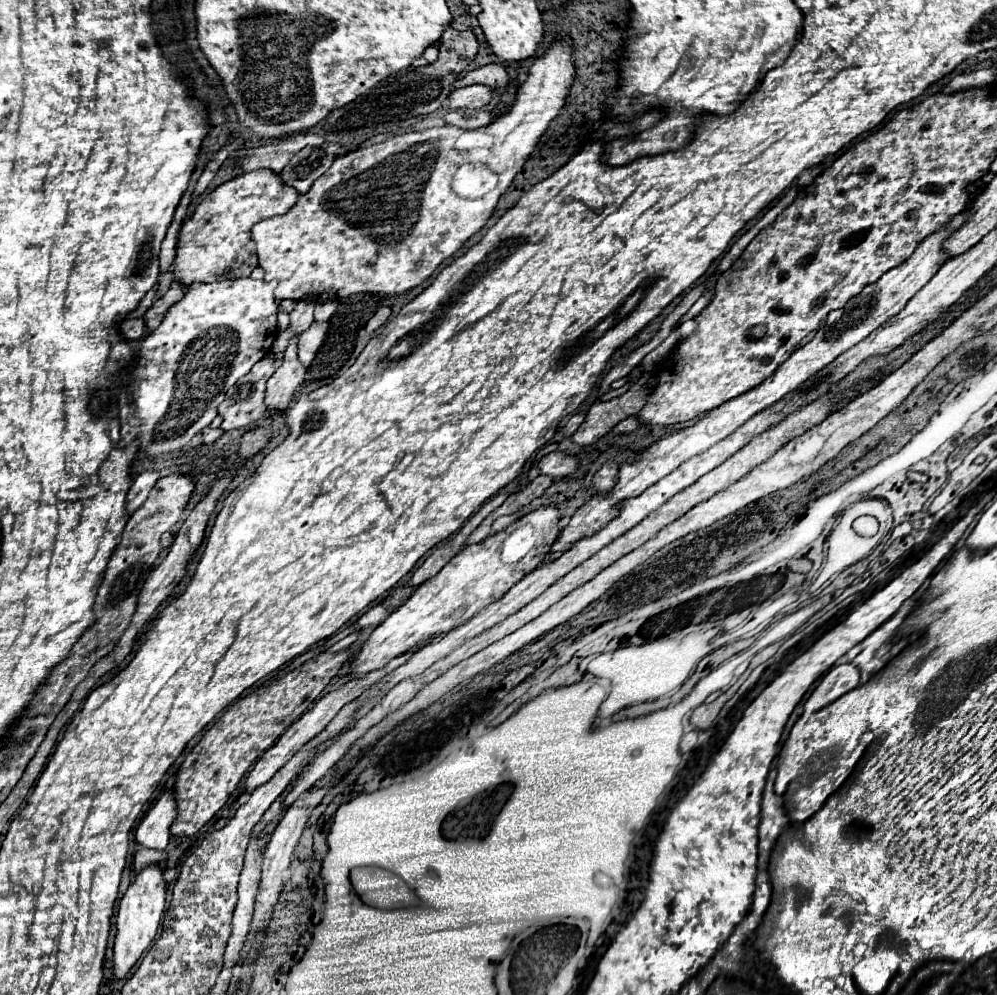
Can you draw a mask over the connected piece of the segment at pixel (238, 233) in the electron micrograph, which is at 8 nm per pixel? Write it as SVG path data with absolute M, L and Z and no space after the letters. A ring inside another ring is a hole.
M270 170L246 172L220 184L182 224L174 260L176 280L182 284L216 282L228 274L238 274L238 270L242 270L242 276L250 276L252 268L258 266L250 228L260 220L284 214L296 204L298 196L300 194L290 190L290 186L282 186L282 178L278 178L278 174L270 174ZM238 256L242 256L242 266L236 266Z

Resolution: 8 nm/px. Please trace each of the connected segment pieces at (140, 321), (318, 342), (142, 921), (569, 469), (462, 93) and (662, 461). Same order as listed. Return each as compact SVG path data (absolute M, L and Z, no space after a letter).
M128 318L120 324L120 336L126 340L138 340L144 336L144 318Z
M328 322L324 324L312 324L306 332L300 334L300 340L298 340L298 358L304 366L310 366L318 348L322 346L324 342L324 336L328 332Z
M158 862L144 866L136 880L128 886L126 894L120 900L118 908L118 920L116 920L116 942L114 942L114 974L116 978L124 978L128 970L138 962L138 958L144 954L144 950L152 944L162 914L166 908L166 880L164 870Z
M550 452L538 460L538 470L540 474L562 478L566 474L572 474L576 470L576 464L578 460L574 456L568 456L564 452Z
M464 86L464 88L456 88L448 94L448 104L452 110L458 108L480 108L484 104L488 104L492 98L492 88L488 86Z
M970 206L966 210L962 210L960 214L956 214L946 226L942 226L940 230L936 230L934 234L930 234L926 240L922 240L918 244L918 248L914 250L914 254L900 264L898 268L888 270L886 274L882 274L876 282L864 286L864 290L860 294L856 294L854 298L850 298L850 302L846 302L844 308L832 310L826 318L826 322L818 328L816 336L804 344L802 348L798 348L770 378L766 378L760 386L756 386L754 390L748 390L746 394L740 394L738 398L732 398L724 404L720 404L718 408L714 408L710 414L706 414L702 420L698 420L694 426L684 428L678 434L670 434L664 436L662 440L658 440L656 444L652 444L650 448L646 448L642 452L642 456L632 462L632 464L624 464L620 466L618 472L618 482L612 488L610 494L606 496L594 496L588 504L584 504L572 518L570 524L564 528L564 532L558 536L558 540L554 542L548 558L556 558L560 556L564 550L568 550L570 542L576 542L582 536L590 536L596 530L600 530L604 524L608 524L614 514L618 514L616 504L620 500L632 498L642 494L648 486L652 486L654 482L658 482L660 478L664 478L666 474L670 474L678 464L682 464L684 460L708 450L710 446L714 446L716 442L720 442L722 438L726 438L728 434L732 434L736 428L740 428L750 416L754 416L756 412L768 408L770 404L774 404L778 398L786 396L788 392L796 390L802 382L806 382L812 374L816 374L816 370L824 368L826 364L830 364L834 358L838 358L840 354L844 354L846 350L850 350L854 344L858 344L860 340L864 340L870 332L874 332L878 326L882 326L886 320L890 320L892 316L896 316L906 302L922 288L930 282L930 278L938 272L938 268L942 266L942 262L946 262L946 254L942 254L942 244L944 240L950 236L950 232L954 232L954 228L960 228L970 216Z

